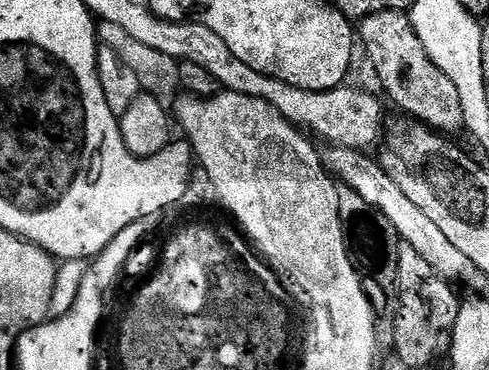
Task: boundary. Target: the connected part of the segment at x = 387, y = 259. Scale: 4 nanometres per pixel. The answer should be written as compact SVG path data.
M342 186L338 189L340 198L340 222L349 244L350 261L362 277L362 288L366 292L371 304L381 306L397 297L398 286L398 249L400 241L396 226L384 218L380 209L368 206L356 190Z

